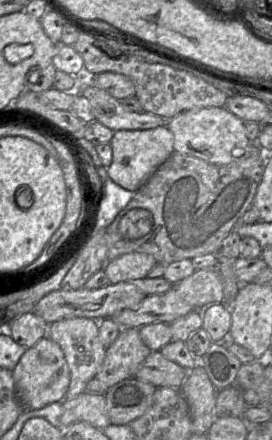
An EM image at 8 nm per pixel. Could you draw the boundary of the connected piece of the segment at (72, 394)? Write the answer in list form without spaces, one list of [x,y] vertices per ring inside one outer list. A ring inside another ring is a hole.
[[[70,318],[48,325],[47,335],[62,349],[70,370],[70,383],[65,399],[73,399],[85,392],[87,383],[95,377],[103,362],[106,347],[99,338],[99,322],[91,318]]]

